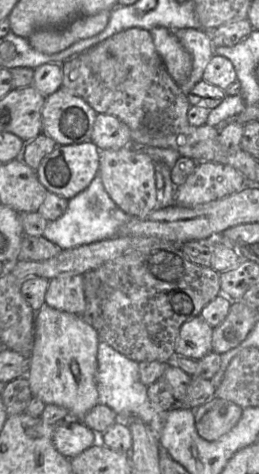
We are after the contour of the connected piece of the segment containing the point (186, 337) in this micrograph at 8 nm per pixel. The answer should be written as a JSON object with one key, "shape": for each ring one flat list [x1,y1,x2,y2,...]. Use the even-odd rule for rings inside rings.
{"shape":[[200,315,185,322,177,338,176,355,199,361,213,352,213,330,214,328]]}

